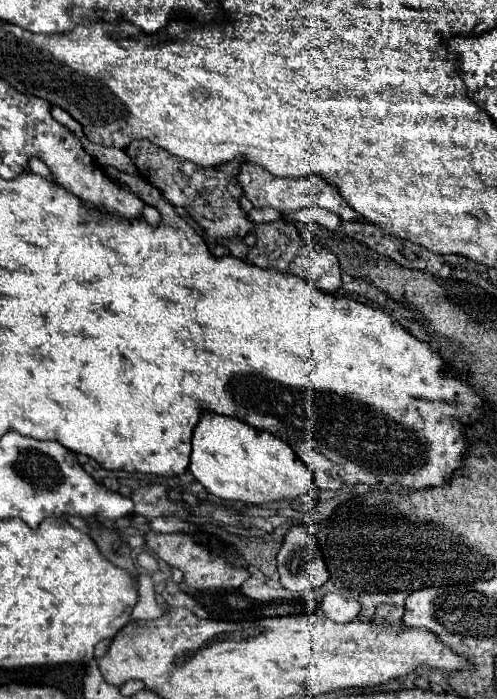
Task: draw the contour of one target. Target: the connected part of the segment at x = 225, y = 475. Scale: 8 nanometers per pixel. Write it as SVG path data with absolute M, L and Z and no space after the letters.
M208 410L200 414L194 428L188 470L210 494L246 504L264 504L302 496L314 480L312 470L296 456L296 452L292 452L292 448L288 448L284 440L236 418Z

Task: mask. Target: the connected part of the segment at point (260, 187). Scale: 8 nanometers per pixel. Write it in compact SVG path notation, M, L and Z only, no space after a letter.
M246 166L242 168L240 174L240 184L244 190L244 196L252 202L254 208L264 210L264 208L274 208L280 214L290 214L290 212L298 212L310 206L320 206L326 208L334 214L338 214L342 220L358 220L360 216L342 200L342 196L336 192L336 188L328 186L322 178L318 176L308 176L308 178L276 178L272 174L268 174L266 170L258 168L258 166Z

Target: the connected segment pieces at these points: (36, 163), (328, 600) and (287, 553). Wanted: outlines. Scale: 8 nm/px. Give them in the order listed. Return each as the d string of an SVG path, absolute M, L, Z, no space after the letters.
M30 160L30 170L34 172L34 174L38 174L38 176L42 176L42 178L48 178L48 180L52 180L54 182L54 176L52 176L52 172L50 172L50 168L44 164L44 162L40 162L40 160Z
M326 594L320 606L324 616L334 622L352 622L360 612L360 604L354 598L342 598L340 594Z
M292 526L278 552L280 584L290 592L320 588L328 582L328 568L318 540L304 526Z

